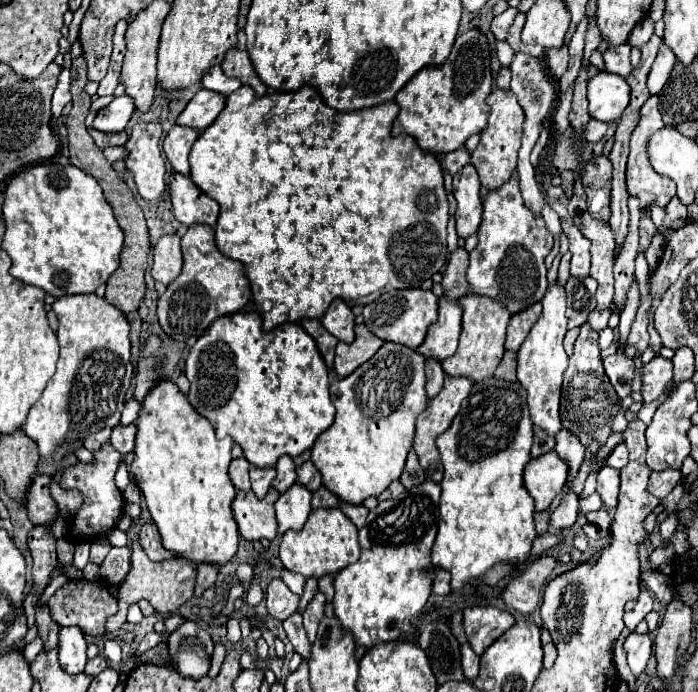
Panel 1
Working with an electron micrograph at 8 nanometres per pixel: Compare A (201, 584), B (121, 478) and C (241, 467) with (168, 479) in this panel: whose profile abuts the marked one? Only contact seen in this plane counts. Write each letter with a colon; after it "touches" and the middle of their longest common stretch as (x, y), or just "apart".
A: touches (210, 565)
B: touches (129, 472)
C: touches (230, 477)

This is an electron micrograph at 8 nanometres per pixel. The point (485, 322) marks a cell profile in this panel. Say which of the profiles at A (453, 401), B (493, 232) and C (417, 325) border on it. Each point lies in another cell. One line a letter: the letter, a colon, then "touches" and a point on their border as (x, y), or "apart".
A: touches (460, 375)
B: touches (493, 298)
C: apart

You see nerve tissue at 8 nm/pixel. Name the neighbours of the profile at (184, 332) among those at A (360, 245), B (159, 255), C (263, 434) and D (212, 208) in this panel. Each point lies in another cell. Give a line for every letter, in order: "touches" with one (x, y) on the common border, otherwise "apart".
A: touches (235, 261)
B: touches (182, 260)
C: touches (218, 318)
D: touches (199, 225)

